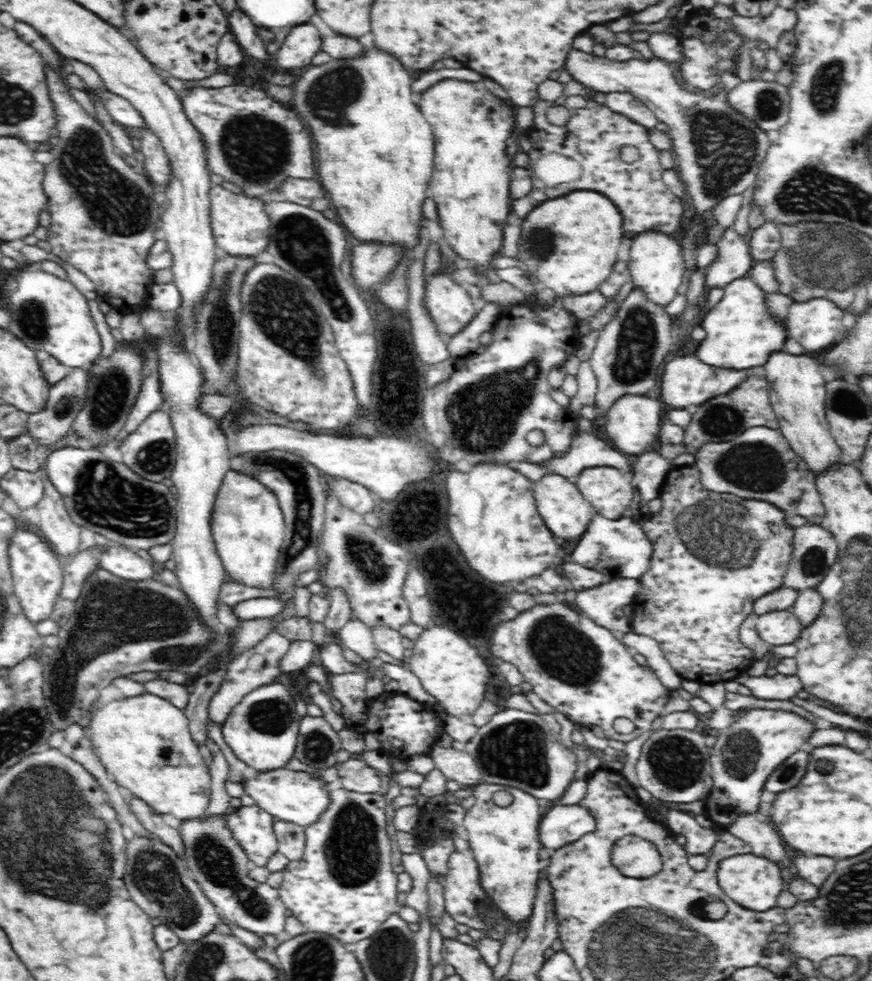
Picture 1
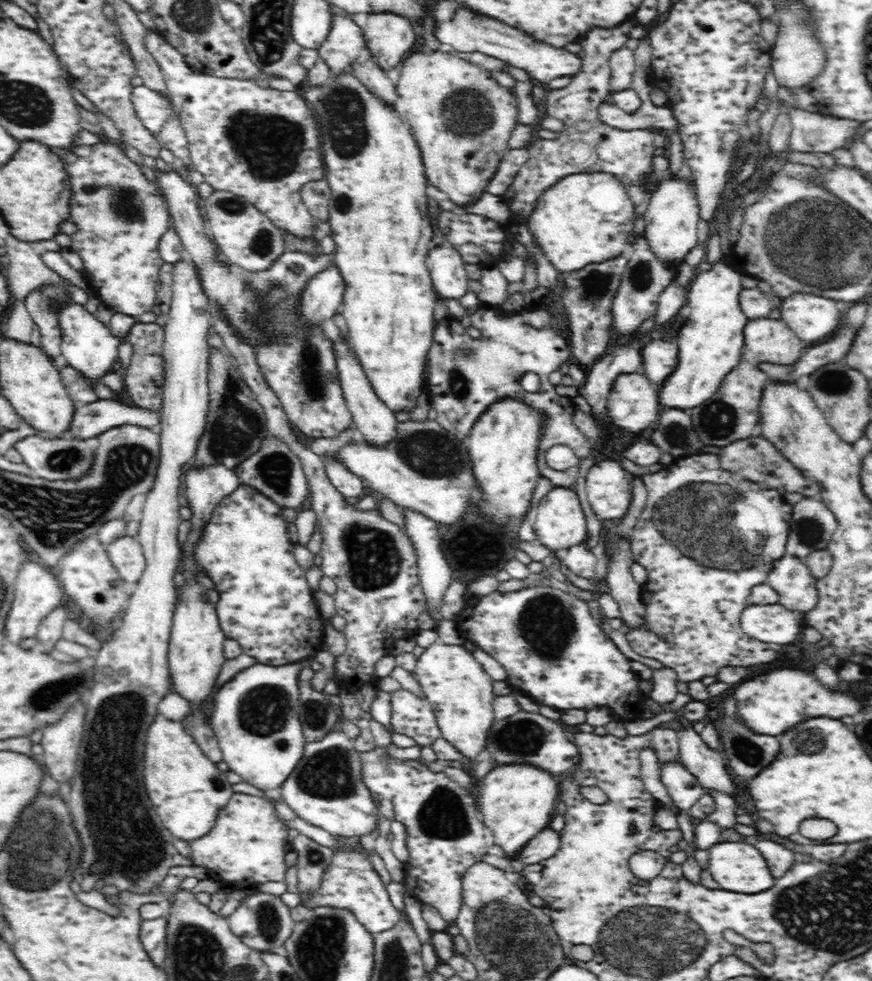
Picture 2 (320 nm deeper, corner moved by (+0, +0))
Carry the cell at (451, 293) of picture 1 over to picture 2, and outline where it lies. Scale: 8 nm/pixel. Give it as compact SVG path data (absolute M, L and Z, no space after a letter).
M446 242L432 245L426 266L439 298L460 298L471 290L464 259L458 250Z

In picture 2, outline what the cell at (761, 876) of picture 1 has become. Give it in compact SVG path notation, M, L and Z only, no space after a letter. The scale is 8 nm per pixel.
M730 840L720 841L708 848L708 869L718 888L730 892L742 894L756 894L772 888L775 878L770 873L766 859L762 852L754 848L754 845L744 842L744 840L732 842Z

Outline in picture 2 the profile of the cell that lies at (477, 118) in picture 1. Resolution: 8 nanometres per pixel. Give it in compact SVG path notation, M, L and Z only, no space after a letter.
M446 47L433 51L432 54L425 54L420 48L419 52L414 52L413 56L408 57L399 66L401 68L400 76L395 88L399 95L398 107L402 107L402 115L406 115L406 119L410 121L410 128L412 128L410 133L418 141L418 148L422 152L422 162L426 164L425 173L428 180L434 186L438 186L440 190L444 190L452 202L464 206L464 204L472 204L474 200L478 199L478 196L482 195L482 192L486 191L490 178L498 171L501 161L505 158L505 152L509 148L508 144L510 144L511 132L519 122L517 119L517 97L513 94L512 89L501 86L492 71L478 67L475 63L459 58L456 54L458 52L448 53Z

